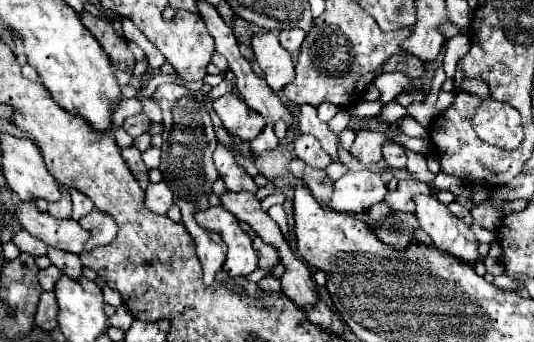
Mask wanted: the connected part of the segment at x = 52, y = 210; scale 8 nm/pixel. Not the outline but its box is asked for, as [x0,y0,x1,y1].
[48,189,72,219]

